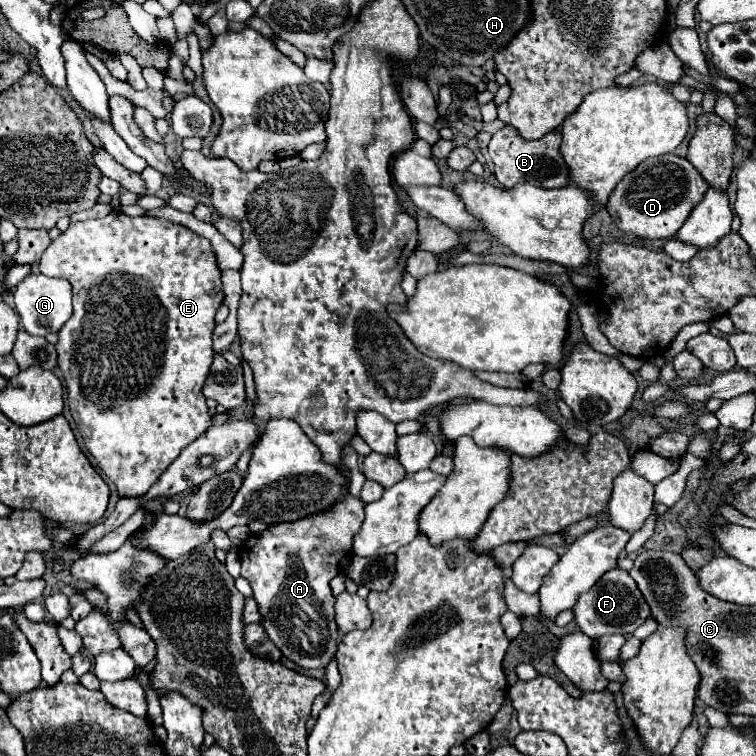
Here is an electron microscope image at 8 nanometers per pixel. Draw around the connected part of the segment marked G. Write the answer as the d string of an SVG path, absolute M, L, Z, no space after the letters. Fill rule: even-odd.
M30 273L14 289L14 303L22 327L30 335L56 333L72 317L72 289L66 279L52 279L42 273Z

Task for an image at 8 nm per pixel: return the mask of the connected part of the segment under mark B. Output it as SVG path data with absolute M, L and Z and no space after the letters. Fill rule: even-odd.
M504 125L492 135L492 141L488 145L488 153L494 163L494 175L496 179L510 189L518 183L530 183L536 187L564 187L570 181L570 169L566 161L560 155L560 141L562 133L552 131L536 141L526 141L520 137L520 133L512 125Z

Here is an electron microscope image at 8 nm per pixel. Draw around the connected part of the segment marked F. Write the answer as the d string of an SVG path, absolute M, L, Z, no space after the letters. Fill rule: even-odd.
M614 567L612 571L604 573L602 579L584 595L580 595L580 601L574 607L576 623L580 625L582 633L586 633L592 639L598 639L602 635L632 635L632 631L642 625L650 617L650 607L640 593L636 581L628 575L628 571L622 571Z

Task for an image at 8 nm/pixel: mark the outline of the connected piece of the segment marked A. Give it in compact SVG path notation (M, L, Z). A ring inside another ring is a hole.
M346 495L322 513L314 513L298 521L272 523L266 531L250 533L250 537L238 549L242 563L240 575L248 579L254 589L254 601L258 603L262 615L260 625L264 627L272 643L282 651L282 655L298 663L300 667L326 667L336 655L340 631L334 621L334 595L330 589L330 581L340 573L340 561L352 553L352 539L358 533L362 521L364 501L354 495Z

